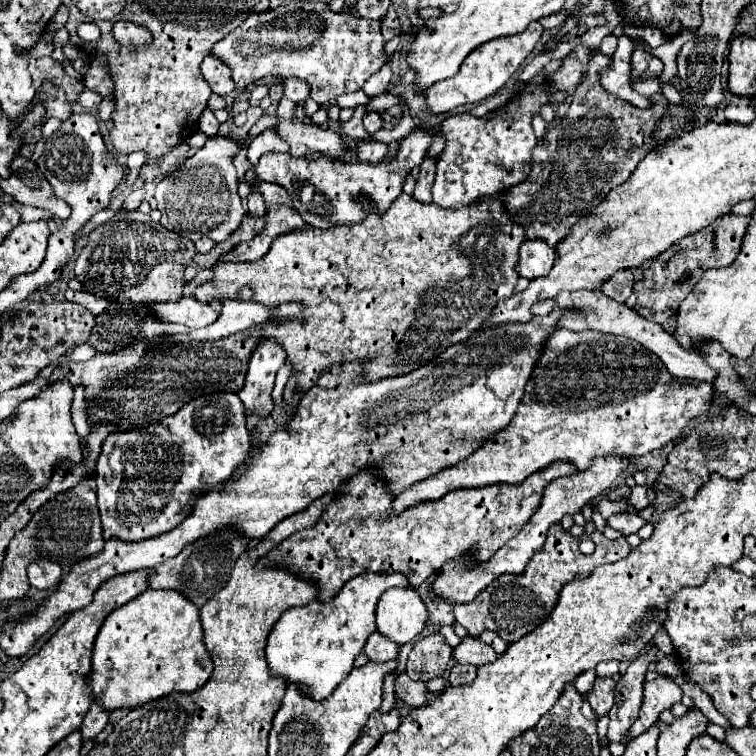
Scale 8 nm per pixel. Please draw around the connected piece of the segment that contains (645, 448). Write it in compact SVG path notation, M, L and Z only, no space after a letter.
M556 329L550 337L550 341L546 341L546 349L542 353L542 357L538 359L538 365L530 377L530 381L526 383L526 393L524 393L524 399L520 401L518 405L518 411L516 415L512 417L512 421L500 431L500 433L494 433L490 439L486 439L474 453L470 453L466 459L458 461L456 465L450 465L446 469L442 469L442 473L436 473L434 477L428 477L424 481L418 481L414 485L410 485L408 489L404 489L396 499L394 499L394 513L400 513L420 501L430 501L430 499L440 499L442 495L446 495L448 491L452 489L460 489L460 487L484 487L484 485L492 485L492 483L512 483L512 485L518 485L522 483L528 475L532 475L534 471L538 469L544 469L546 465L554 463L554 461L570 461L574 463L580 471L586 471L592 463L594 457L602 457L606 453L614 453L614 455L622 455L622 457L640 457L640 455L646 455L654 449L660 449L664 445L668 445L670 441L678 439L682 435L682 431L688 427L688 423L692 423L696 417L700 415L708 415L714 407L714 385L712 383L706 383L706 381L684 381L684 379L678 379L674 375L670 375L670 371L662 365L662 361L650 353L648 349L644 349L638 341L630 341L628 337L618 337L618 335L606 335L606 333L600 333L600 331L582 331L582 333L574 333L574 331L568 331L568 329Z

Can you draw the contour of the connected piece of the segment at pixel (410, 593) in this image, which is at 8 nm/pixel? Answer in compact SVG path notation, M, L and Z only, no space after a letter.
M392 587L382 593L376 605L376 627L398 645L412 641L426 625L428 613L414 589Z

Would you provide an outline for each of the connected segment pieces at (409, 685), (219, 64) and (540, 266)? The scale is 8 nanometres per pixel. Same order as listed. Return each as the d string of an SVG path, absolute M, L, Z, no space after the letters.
M406 673L398 675L394 689L396 689L396 695L402 699L402 703L408 705L410 709L418 709L418 707L424 707L428 703L426 683L412 681Z
M214 55L204 57L200 69L202 69L202 75L204 75L204 79L208 81L208 85L212 87L214 93L228 95L230 91L236 89L230 67L224 61L220 61L218 57L214 57Z
M528 239L520 245L520 263L518 273L522 277L534 279L552 269L556 251L544 239Z

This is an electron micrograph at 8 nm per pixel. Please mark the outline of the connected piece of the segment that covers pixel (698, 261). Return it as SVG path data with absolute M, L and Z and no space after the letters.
M728 213L718 217L714 223L710 223L708 227L700 229L698 233L686 235L682 241L674 243L670 249L666 249L662 255L658 255L658 259L652 263L652 267L648 269L648 273L644 271L634 271L636 277L636 305L634 309L654 321L654 323L664 323L666 319L670 319L672 315L676 315L680 303L684 301L684 297L692 291L692 285L696 281L696 275L700 275L702 271L710 269L710 267L726 267L734 261L734 257L738 255L742 237L746 233L746 225L748 225L748 217L744 215L736 215L736 213Z

